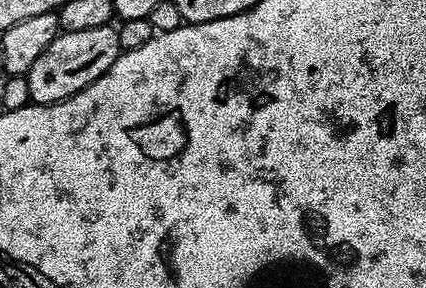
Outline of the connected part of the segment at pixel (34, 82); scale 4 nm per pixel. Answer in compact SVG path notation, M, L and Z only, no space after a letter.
M113 24L99 28L83 28L83 32L66 30L58 33L57 38L51 40L47 48L43 48L43 56L39 56L39 60L31 64L28 74L24 75L30 103L46 106L70 98L72 94L77 94L95 80L99 80L99 76L103 76L103 72L107 72L107 68L115 64L121 52L117 26Z

